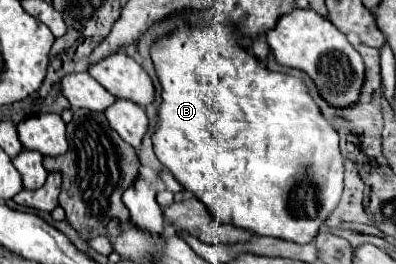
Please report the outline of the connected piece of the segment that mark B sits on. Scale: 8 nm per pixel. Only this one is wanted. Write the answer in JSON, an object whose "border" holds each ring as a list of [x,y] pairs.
{"border":[[[214,20],[205,26],[194,26],[183,24],[175,28],[173,32],[159,36],[151,44],[151,60],[155,66],[157,80],[161,84],[161,104],[157,108],[157,128],[151,136],[153,140],[153,150],[159,158],[159,162],[177,178],[177,182],[193,192],[217,218],[219,224],[233,224],[241,226],[245,230],[253,230],[259,236],[275,236],[275,238],[285,238],[293,240],[297,244],[307,244],[315,238],[319,226],[327,220],[327,216],[337,208],[343,192],[343,158],[339,152],[339,134],[331,126],[331,122],[323,116],[321,108],[315,104],[311,98],[305,82],[301,78],[283,74],[283,72],[273,72],[269,70],[255,54],[249,54],[239,42],[235,29],[231,25],[218,24]]]}

